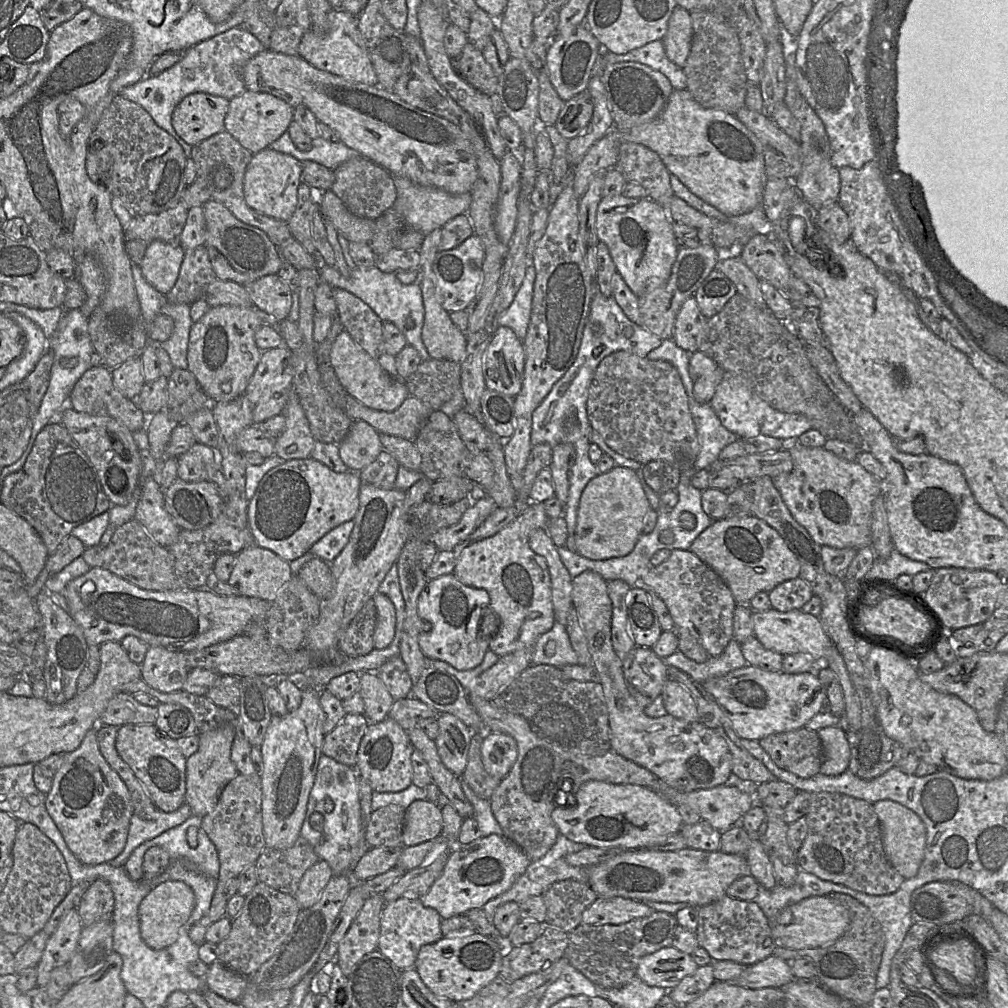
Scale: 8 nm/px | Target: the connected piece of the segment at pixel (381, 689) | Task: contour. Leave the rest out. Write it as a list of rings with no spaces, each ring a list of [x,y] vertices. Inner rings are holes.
[[[376,672],[360,674],[359,691],[365,704],[365,716],[370,723],[382,722],[395,702]]]

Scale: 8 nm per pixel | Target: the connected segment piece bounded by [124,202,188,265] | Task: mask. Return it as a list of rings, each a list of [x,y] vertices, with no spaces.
[[[182,202],[157,214],[133,216],[124,229],[124,247],[131,262],[140,264],[147,247],[154,240],[180,245],[180,235],[187,220],[188,208]]]

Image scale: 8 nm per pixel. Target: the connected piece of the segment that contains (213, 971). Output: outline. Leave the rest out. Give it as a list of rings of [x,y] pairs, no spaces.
[[[219,960],[212,963],[205,974],[207,989],[232,1002],[238,1002],[247,986],[247,977],[238,974]]]

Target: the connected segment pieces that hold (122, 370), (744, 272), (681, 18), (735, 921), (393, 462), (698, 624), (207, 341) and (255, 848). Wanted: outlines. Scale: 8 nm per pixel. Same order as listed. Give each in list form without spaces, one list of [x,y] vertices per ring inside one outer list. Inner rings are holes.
[[[140,357],[127,359],[111,369],[111,376],[117,390],[131,400],[138,397],[145,383]]]
[[[738,256],[728,259],[719,259],[715,269],[724,273],[735,285],[737,292],[748,299],[756,307],[767,309],[759,287],[760,280]]]
[[[676,6],[673,10],[665,36],[662,38],[667,57],[676,65],[684,67],[693,38],[691,13]]]
[[[725,895],[699,907],[697,913],[695,933],[699,946],[705,948],[713,960],[733,961],[748,966],[772,955],[776,947],[770,921],[754,900],[745,901]]]
[[[383,449],[375,461],[359,472],[361,483],[384,490],[393,489],[399,466],[397,460]]]
[[[673,549],[665,561],[648,569],[640,584],[652,589],[663,600],[673,619],[675,630],[687,629],[710,657],[720,655],[733,639],[733,615],[737,605],[733,595],[721,577],[690,550]]]
[[[220,305],[211,307],[191,326],[187,369],[193,373],[200,389],[210,403],[229,402],[245,393],[245,389],[261,359],[262,352],[255,342],[255,332],[262,325],[277,328],[284,343],[293,351],[302,343],[302,334],[290,318],[277,320],[255,306]]]
[[[237,774],[225,785],[214,808],[202,818],[201,825],[218,853],[217,880],[227,881],[238,877],[248,866],[254,865],[265,847],[261,787],[248,777]]]

